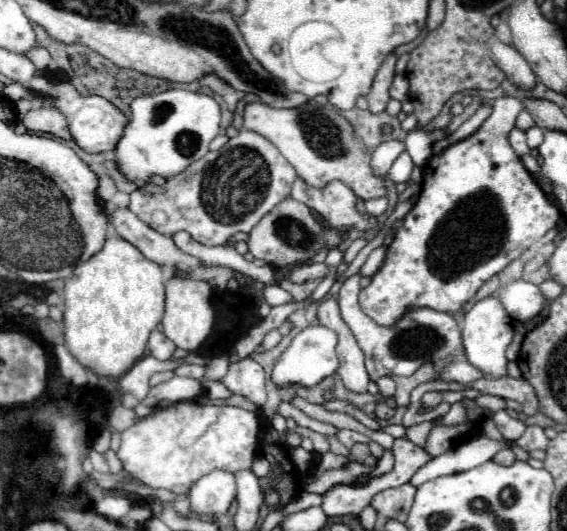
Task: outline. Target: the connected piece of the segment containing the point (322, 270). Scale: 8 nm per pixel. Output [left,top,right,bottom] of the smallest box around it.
[289,264,329,282]

